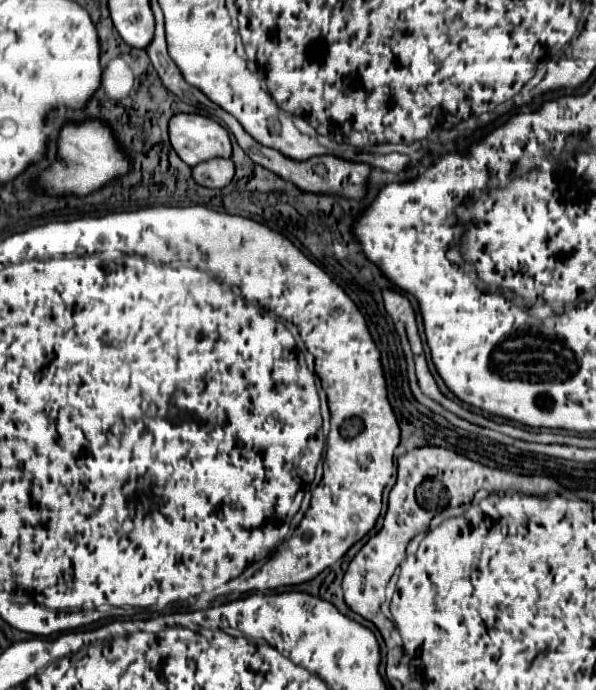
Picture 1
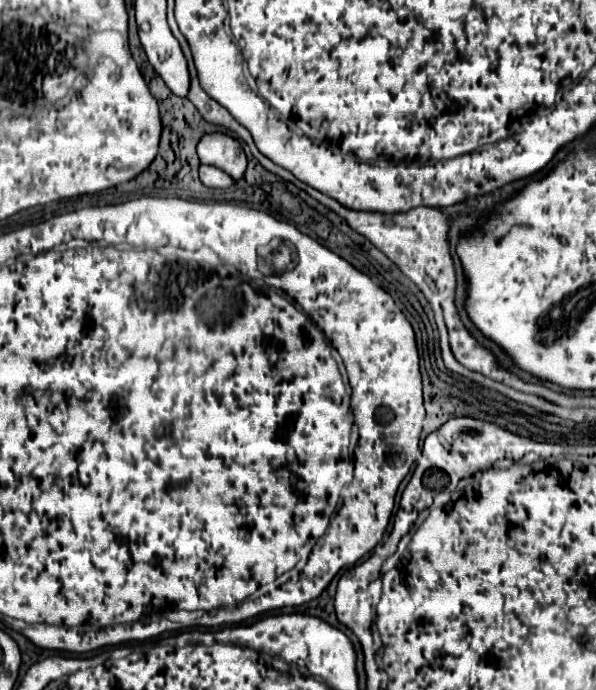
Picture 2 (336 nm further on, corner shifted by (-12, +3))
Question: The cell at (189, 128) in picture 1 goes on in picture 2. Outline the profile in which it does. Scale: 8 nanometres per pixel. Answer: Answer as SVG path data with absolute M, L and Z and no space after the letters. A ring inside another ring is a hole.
M222 133L204 135L198 143L198 157L202 163L214 165L224 173L230 173L234 181L242 179L246 171L246 155L240 143Z

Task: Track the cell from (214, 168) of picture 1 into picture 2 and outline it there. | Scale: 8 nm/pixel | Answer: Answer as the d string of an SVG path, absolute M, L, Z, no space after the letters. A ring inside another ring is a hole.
M200 165L200 181L212 189L228 189L234 183L232 177L228 177L228 173L212 165Z

